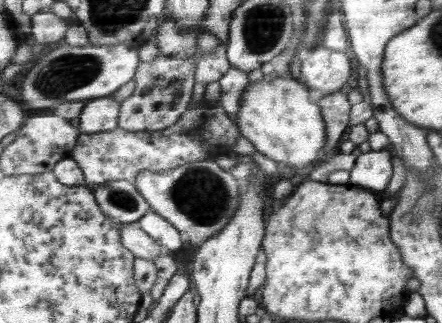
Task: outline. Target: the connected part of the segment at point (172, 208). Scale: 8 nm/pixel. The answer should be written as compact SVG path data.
M194 161L183 164L167 171L142 171L133 181L145 198L145 202L152 207L152 212L161 215L169 221L180 233L187 233L189 243L199 246L209 238L213 238L229 225L240 205L240 191L242 183L233 177L231 172L223 170L215 161Z

